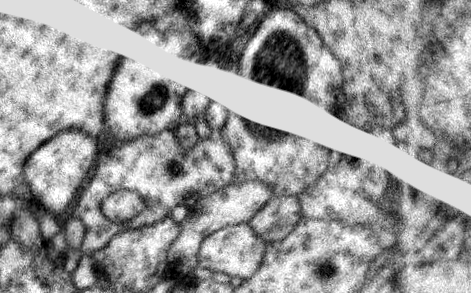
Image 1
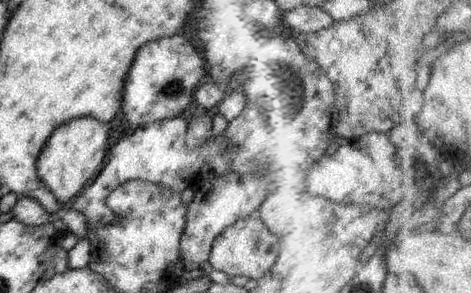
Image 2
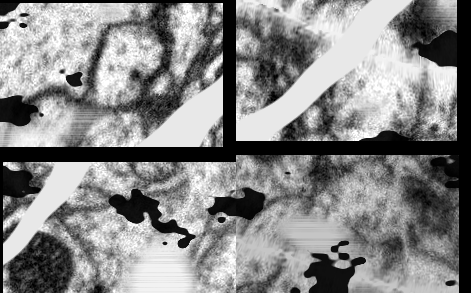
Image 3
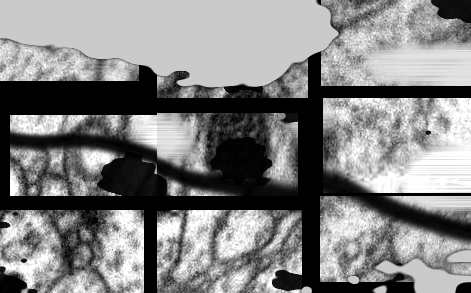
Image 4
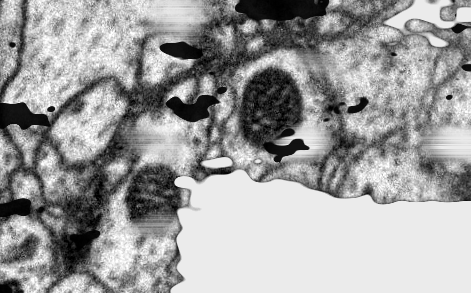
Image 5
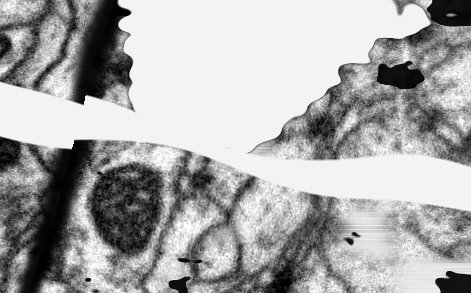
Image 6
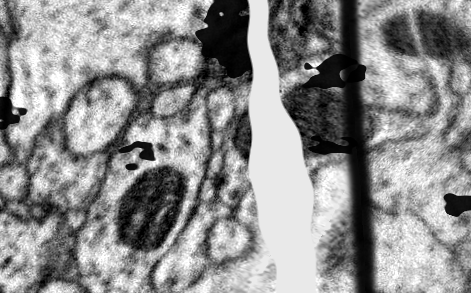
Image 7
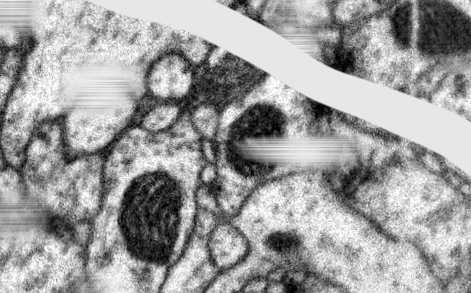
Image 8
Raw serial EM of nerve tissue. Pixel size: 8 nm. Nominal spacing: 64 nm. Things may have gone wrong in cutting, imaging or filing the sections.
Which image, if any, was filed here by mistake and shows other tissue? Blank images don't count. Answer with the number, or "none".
none

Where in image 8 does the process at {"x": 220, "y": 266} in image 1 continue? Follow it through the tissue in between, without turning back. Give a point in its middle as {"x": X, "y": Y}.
{"x": 227, "y": 247}

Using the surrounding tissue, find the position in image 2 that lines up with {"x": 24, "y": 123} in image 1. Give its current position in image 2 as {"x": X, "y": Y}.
{"x": 25, "y": 119}

